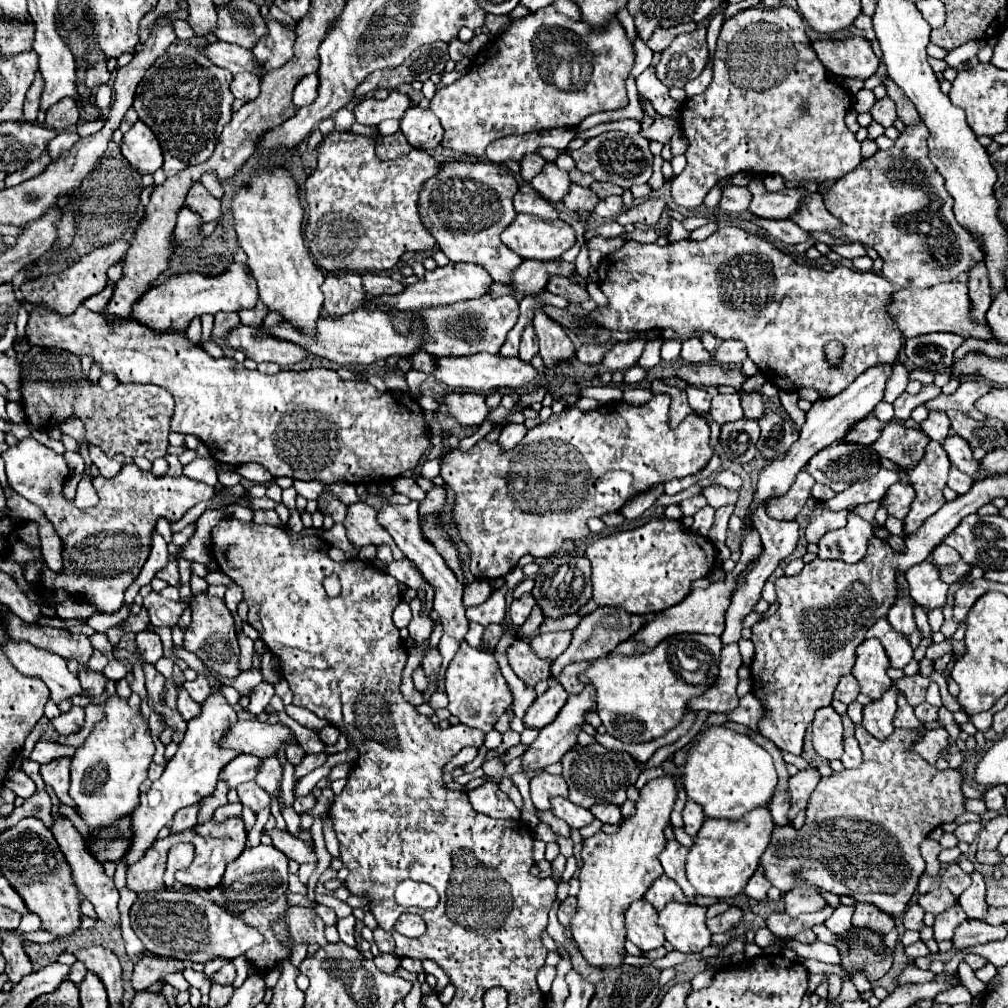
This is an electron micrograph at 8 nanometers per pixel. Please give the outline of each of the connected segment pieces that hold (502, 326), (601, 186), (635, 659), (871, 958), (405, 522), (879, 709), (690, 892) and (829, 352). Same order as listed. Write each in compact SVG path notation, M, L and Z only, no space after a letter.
M483 295L479 299L459 301L457 305L447 307L433 307L433 309L419 309L419 311L401 311L401 309L381 309L391 313L397 321L397 329L405 333L409 329L409 317L421 317L425 321L425 329L429 329L429 341L425 343L425 351L437 357L465 357L469 353L499 353L501 345L505 343L507 333L517 323L519 317L519 301L515 297L489 297Z
M595 181L593 185L591 185L591 189L603 199L603 197L609 197L609 195L623 195L623 187L617 187L617 185L613 185L613 183L599 183L599 181Z
M683 635L667 637L651 651L641 655L619 655L609 653L603 659L591 661L587 671L579 675L579 681L585 685L593 685L595 689L595 711L601 717L609 735L623 743L643 743L665 735L673 729L683 715L687 713L687 701L691 697L701 695L709 685L715 681L717 665L719 665L719 651L721 639L715 635L687 635L693 641L699 639L705 647L711 647L711 665L707 671L705 683L691 683L681 673L679 661L675 657L675 647L683 647Z
M849 929L841 941L847 945L847 953L841 953L841 967L851 979L855 973L863 973L873 983L891 969L893 951L885 949L885 937L873 929Z
M409 501L407 505L393 505L393 503L383 503L381 509L377 511L377 521L381 521L381 527L387 529L387 533L393 537L393 541L397 543L397 547L405 553L407 559L411 559L419 571L425 575L425 579L431 583L431 587L435 589L435 611L441 617L441 625L443 625L443 637L439 641L439 651L443 655L442 665L439 671L439 683L437 690L445 692L445 672L449 661L453 659L453 655L459 649L459 643L463 641L467 629L469 629L469 619L465 617L465 607L463 607L463 587L461 583L455 579L453 571L445 565L443 557L433 549L433 545L429 541L425 541L423 533L421 533L421 525L419 525L419 501Z
M889 687L881 699L863 707L863 727L877 739L887 739L893 733L893 715L897 709L897 687Z
M673 839L673 841L667 841L663 853L659 855L659 861L665 869L665 875L671 877L683 889L689 903L693 903L695 901L695 889L689 883L689 879L685 877L685 857L687 857L687 853L689 853L689 849Z
M829 341L829 345L825 345L825 357L829 365L839 365L843 355L845 355L845 349L839 345L839 341Z

